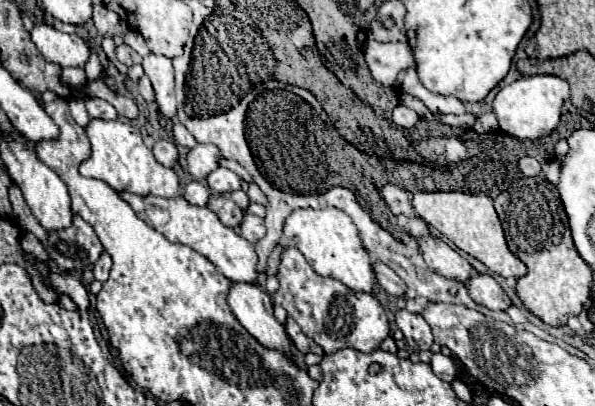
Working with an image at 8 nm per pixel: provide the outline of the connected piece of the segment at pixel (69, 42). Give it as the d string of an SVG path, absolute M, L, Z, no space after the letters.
M35 22L31 30L31 38L39 52L49 60L63 68L67 66L85 66L89 58L87 44L77 34L59 32L45 22Z

